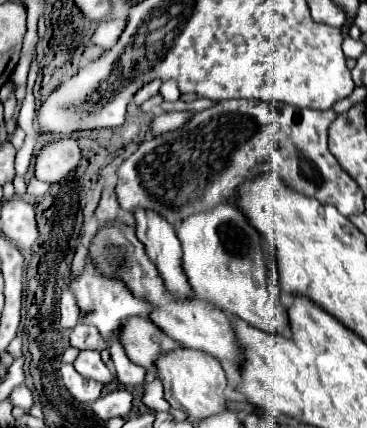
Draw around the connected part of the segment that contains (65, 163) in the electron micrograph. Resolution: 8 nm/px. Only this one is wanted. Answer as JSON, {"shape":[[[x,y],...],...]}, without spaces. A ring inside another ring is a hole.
{"shape":[[[62,138],[50,144],[44,144],[36,154],[34,172],[38,180],[44,182],[58,182],[68,172],[72,172],[80,162],[80,150],[76,140]]]}

